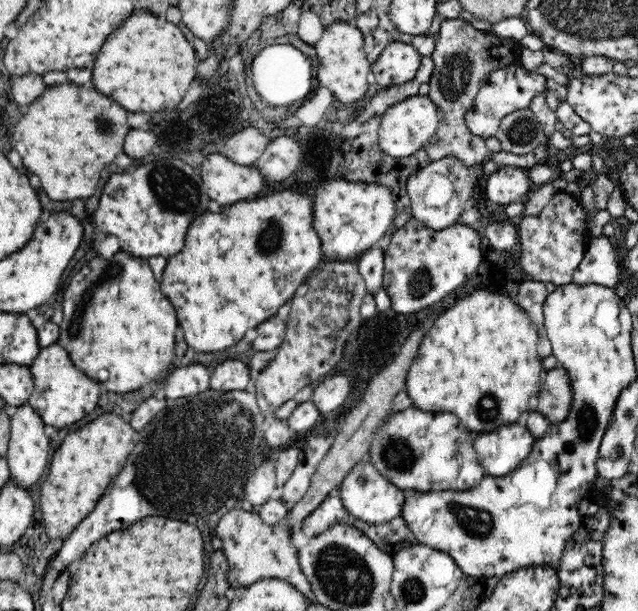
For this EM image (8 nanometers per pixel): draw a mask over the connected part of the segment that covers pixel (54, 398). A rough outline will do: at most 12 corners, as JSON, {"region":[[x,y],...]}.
{"region":[[57,343],[29,369],[26,404],[49,430],[98,406],[100,384]]}

